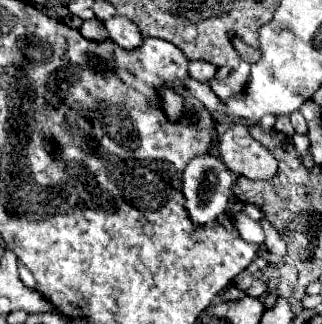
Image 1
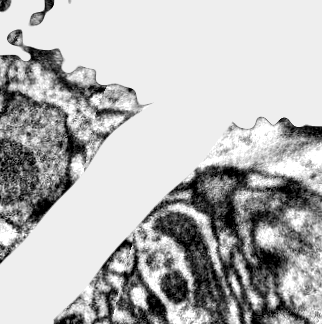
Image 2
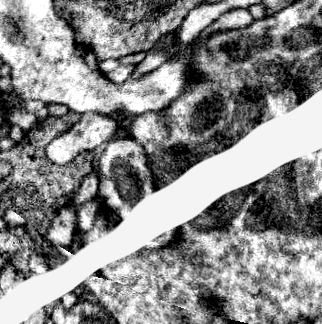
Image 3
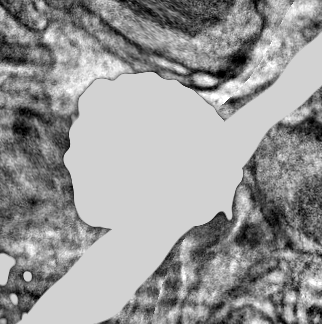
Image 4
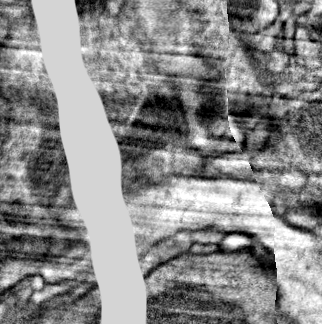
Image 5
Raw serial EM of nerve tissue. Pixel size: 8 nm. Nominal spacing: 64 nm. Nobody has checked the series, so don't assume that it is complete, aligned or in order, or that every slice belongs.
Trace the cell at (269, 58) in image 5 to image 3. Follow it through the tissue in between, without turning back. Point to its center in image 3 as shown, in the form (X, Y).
(38, 266)

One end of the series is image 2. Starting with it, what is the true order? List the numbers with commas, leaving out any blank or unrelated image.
2, 4, 5, 3, 1

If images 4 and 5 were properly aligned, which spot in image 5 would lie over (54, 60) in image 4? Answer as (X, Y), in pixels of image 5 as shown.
(54, 243)

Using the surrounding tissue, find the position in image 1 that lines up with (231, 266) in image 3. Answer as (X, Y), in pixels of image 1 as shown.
(122, 241)

